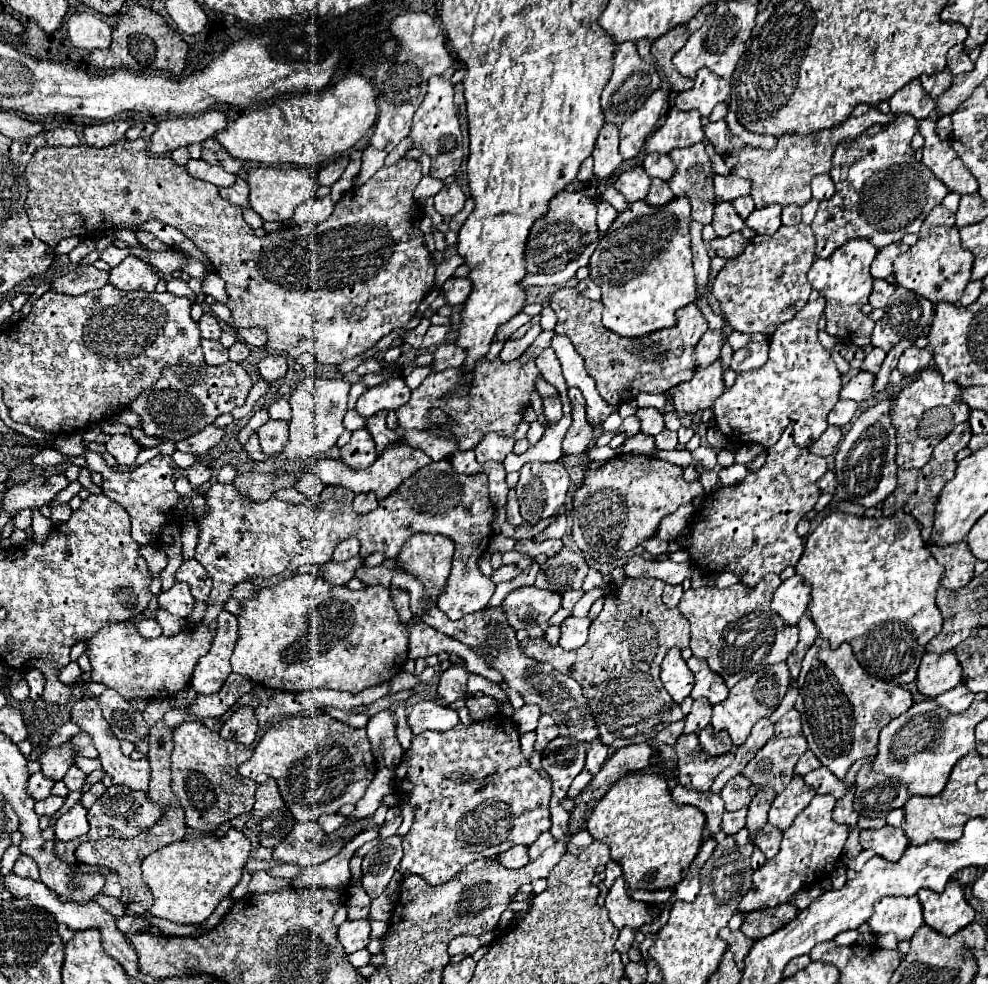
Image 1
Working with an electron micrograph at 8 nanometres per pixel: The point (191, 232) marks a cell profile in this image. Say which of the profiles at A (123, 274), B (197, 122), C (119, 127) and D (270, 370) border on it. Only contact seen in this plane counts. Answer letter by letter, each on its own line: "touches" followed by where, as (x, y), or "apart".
A: apart
B: touches (154, 154)
C: touches (105, 146)
D: touches (280, 352)

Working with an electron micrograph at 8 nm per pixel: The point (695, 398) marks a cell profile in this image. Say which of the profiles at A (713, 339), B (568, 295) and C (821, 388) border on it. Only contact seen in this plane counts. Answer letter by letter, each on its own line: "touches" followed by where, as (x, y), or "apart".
A: touches (706, 365)
B: touches (684, 381)
C: touches (718, 397)

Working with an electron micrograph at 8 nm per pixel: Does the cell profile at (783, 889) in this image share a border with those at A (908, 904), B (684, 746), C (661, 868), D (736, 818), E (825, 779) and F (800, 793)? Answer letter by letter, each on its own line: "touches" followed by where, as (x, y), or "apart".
A: apart
B: apart
C: apart
D: apart
E: touches (828, 793)
F: touches (800, 811)

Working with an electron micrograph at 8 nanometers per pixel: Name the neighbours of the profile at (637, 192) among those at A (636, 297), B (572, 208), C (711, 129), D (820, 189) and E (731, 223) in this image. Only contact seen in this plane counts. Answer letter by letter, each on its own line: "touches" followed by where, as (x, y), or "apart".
A: touches (636, 201)
B: apart
C: apart
D: apart
E: apart

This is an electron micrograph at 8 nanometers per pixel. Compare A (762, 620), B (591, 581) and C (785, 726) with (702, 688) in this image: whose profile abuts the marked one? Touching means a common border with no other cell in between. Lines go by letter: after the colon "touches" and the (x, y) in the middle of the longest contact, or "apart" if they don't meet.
A: touches (712, 669)
B: apart
C: apart

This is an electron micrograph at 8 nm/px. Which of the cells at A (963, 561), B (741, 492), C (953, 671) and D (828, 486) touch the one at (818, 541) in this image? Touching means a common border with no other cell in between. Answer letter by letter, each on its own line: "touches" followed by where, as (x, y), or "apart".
A: touches (941, 565)
B: touches (802, 552)
C: touches (918, 665)
D: apart

